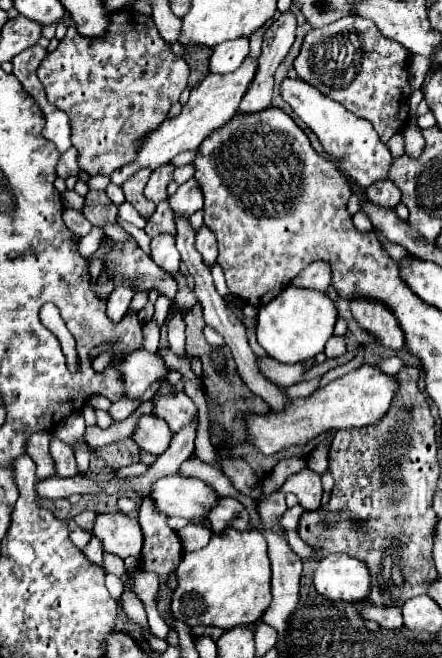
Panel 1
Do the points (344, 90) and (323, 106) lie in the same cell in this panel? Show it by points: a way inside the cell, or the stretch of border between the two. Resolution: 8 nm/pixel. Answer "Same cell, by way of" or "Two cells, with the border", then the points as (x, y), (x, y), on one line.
Two cells, with the border (300, 79), (310, 84), (310, 86), (314, 86), (316, 90), (329, 96), (332, 100), (342, 104), (352, 114), (371, 122), (380, 140), (386, 143)

